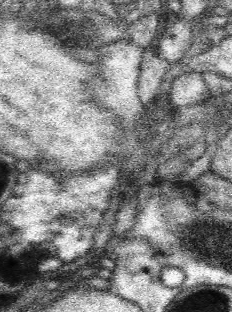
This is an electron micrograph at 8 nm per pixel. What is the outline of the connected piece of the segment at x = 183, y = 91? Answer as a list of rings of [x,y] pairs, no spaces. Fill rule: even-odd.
[[[180,72],[167,93],[168,109],[186,108],[208,96],[208,85],[199,72]]]

